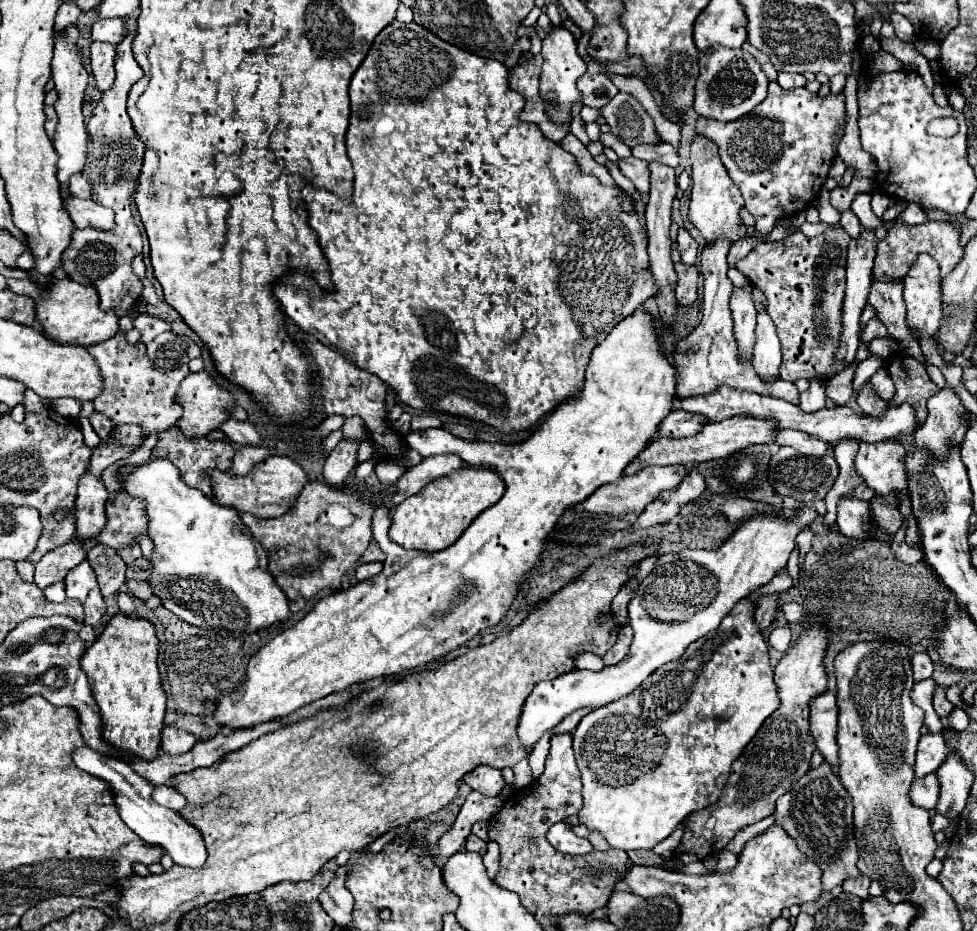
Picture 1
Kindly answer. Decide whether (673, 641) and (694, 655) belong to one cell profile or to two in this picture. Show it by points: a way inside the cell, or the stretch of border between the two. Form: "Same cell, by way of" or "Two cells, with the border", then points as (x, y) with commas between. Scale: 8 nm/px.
Two cells, with the border (640, 685), (658, 667), (680, 658), (694, 641), (715, 631), (729, 613)

